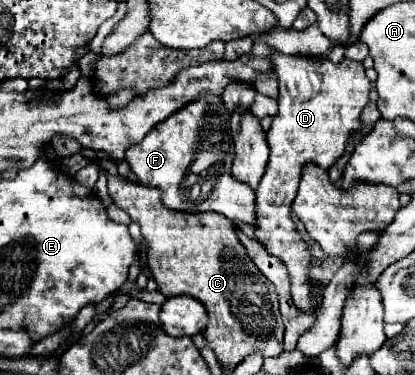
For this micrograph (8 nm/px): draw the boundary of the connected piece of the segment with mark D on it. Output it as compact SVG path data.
M272 51L270 57L280 83L280 95L278 95L280 109L278 115L274 115L270 131L266 133L270 145L270 161L256 189L256 201L258 201L256 239L264 243L270 255L286 263L292 281L292 299L298 309L310 311L312 293L310 293L308 265L312 257L308 253L306 243L296 233L290 205L298 191L302 165L314 161L320 167L328 169L344 153L348 135L360 127L360 111L368 105L370 89L362 62L344 58L338 65L334 65L326 57L284 55L280 51Z

